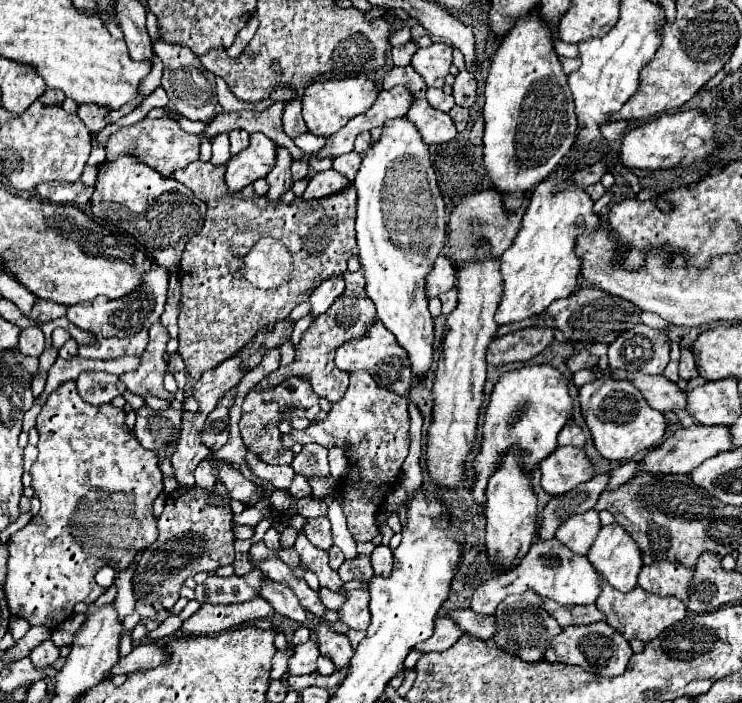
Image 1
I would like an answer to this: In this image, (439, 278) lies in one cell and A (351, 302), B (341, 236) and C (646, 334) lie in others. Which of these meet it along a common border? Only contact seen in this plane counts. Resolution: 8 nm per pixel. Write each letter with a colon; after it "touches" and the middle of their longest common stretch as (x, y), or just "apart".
A: apart
B: apart
C: apart

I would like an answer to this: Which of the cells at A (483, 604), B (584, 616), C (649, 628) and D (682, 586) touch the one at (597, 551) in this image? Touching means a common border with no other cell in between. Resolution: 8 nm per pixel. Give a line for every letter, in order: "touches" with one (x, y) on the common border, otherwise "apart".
A: touches (594, 566)
B: apart
C: touches (617, 588)
D: touches (639, 575)

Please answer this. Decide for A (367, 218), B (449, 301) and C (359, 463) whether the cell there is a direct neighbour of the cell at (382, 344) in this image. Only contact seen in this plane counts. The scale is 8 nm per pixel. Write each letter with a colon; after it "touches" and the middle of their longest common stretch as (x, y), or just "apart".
A: touches (399, 344)
B: apart
C: touches (376, 382)

